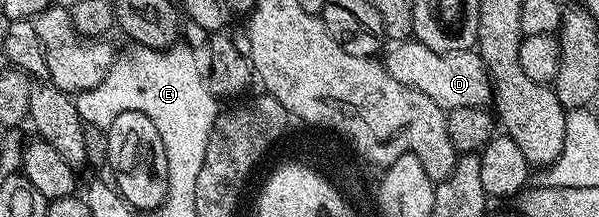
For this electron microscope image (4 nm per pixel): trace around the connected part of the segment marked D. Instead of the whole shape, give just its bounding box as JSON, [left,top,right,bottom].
[384,39,491,111]

